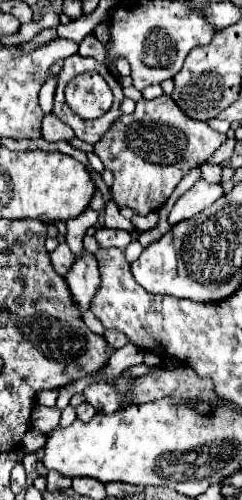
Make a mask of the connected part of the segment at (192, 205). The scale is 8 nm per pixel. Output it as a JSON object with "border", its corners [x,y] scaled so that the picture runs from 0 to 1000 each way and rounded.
{"border":[[[843,358],[810,362],[793,378],[777,378],[736,402],[727,410],[711,414],[702,422],[702,434],[694,434],[694,446],[719,454],[727,446],[744,442],[769,442],[769,438],[793,438],[810,426],[843,422],[851,414],[868,414],[901,394],[926,390],[926,378],[917,370],[876,370],[876,366],[851,366]]]}

